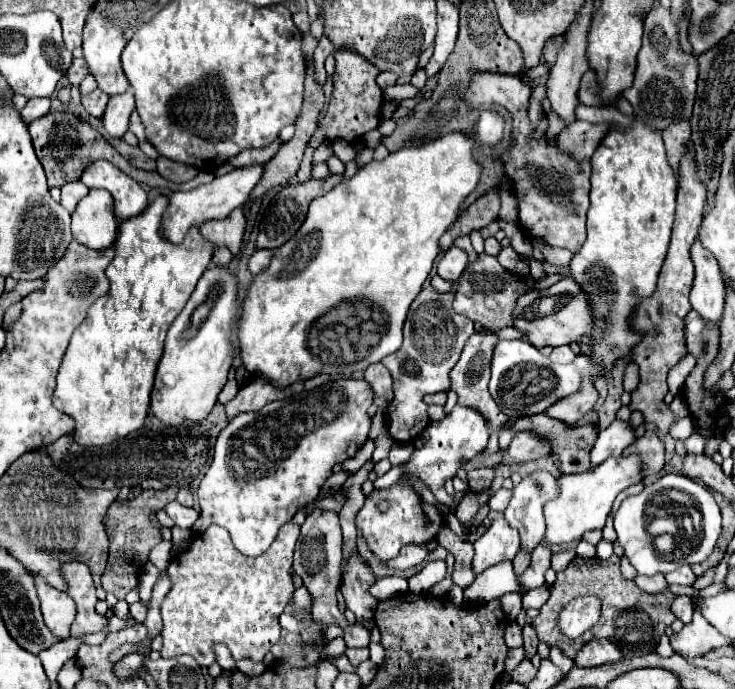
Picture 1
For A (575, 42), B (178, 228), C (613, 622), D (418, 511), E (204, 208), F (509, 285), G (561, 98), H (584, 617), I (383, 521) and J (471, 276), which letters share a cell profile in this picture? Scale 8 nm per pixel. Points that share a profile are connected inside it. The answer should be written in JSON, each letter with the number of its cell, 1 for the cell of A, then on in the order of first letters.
{"A":1,"B":2,"C":3,"D":4,"E":2,"F":5,"G":1,"H":6,"I":4,"J":5}

